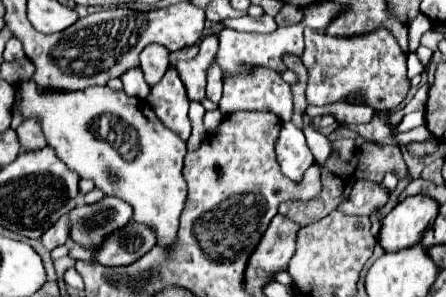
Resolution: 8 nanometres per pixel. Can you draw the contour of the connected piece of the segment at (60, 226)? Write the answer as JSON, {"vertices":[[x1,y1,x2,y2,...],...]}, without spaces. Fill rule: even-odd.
{"vertices":[[61,216,43,236,41,236,41,242,47,250,53,250,55,246,61,246,69,240,69,232,71,232,71,224,69,224,69,218,67,216]]}

